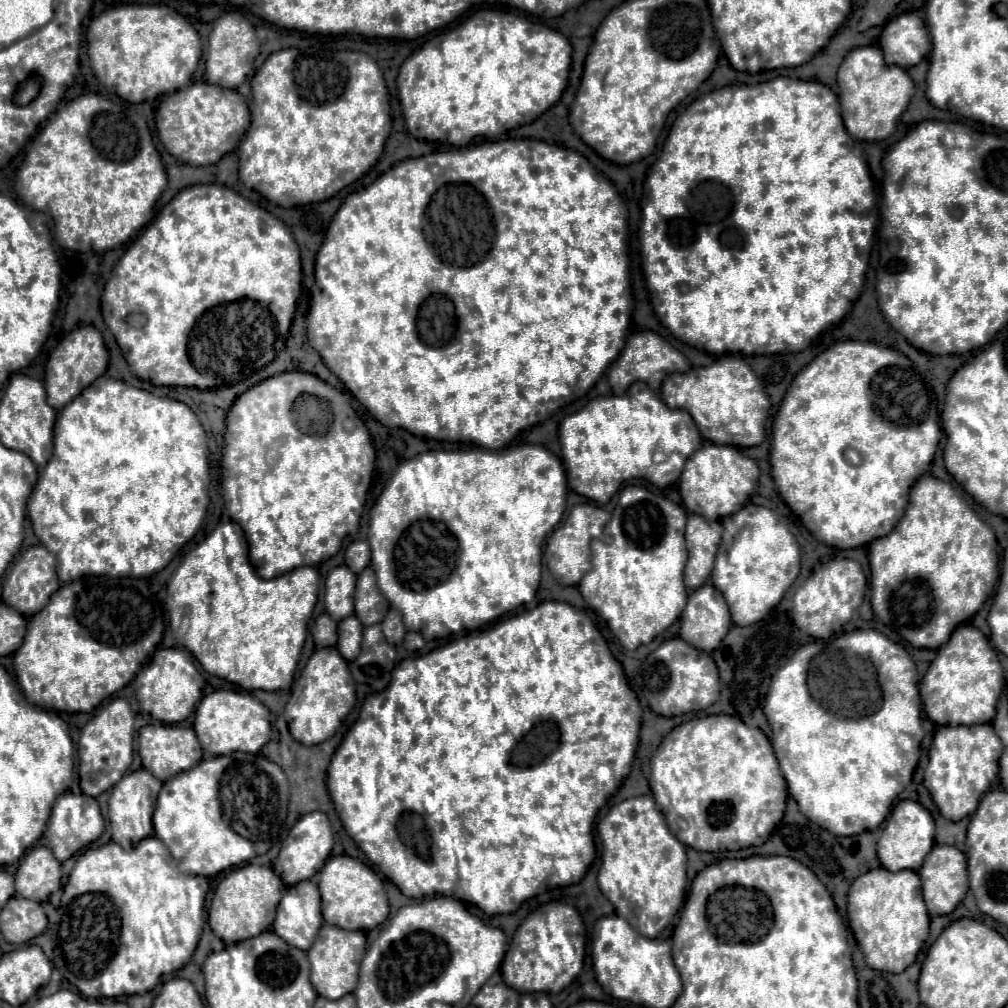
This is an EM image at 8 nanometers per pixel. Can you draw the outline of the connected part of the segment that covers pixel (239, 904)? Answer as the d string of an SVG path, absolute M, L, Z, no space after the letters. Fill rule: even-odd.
M256 863L236 867L216 887L212 905L208 909L208 923L226 945L252 939L262 931L268 931L268 927L272 927L272 919L276 915L280 897L282 897L282 883L280 877L272 871L272 867Z

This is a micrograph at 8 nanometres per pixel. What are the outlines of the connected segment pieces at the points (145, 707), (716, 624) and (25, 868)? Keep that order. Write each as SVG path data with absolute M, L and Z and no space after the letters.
M160 647L148 663L142 665L134 679L134 689L142 711L150 713L154 719L164 723L180 723L184 721L196 707L202 697L202 689L196 683L198 669L190 657L186 657L180 649L164 649Z
M704 583L696 591L692 591L690 597L688 597L688 605L686 605L686 609L682 611L682 617L680 617L680 637L686 643L694 645L696 649L712 653L720 645L724 635L728 633L730 625L732 625L732 619L730 619L724 595L712 583Z
M46 847L30 849L16 871L16 893L32 901L48 901L60 889L60 861Z

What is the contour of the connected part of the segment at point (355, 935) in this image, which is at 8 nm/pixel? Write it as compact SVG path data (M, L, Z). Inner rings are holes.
M324 923L316 935L314 945L308 949L308 961L312 967L312 985L316 993L326 999L340 999L356 989L360 961L366 951L366 935L362 931L344 931L342 927L332 927Z

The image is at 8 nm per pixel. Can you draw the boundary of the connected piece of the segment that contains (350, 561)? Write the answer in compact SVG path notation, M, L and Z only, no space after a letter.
M352 541L346 549L346 565L354 571L360 573L366 565L370 563L370 547L366 541Z

